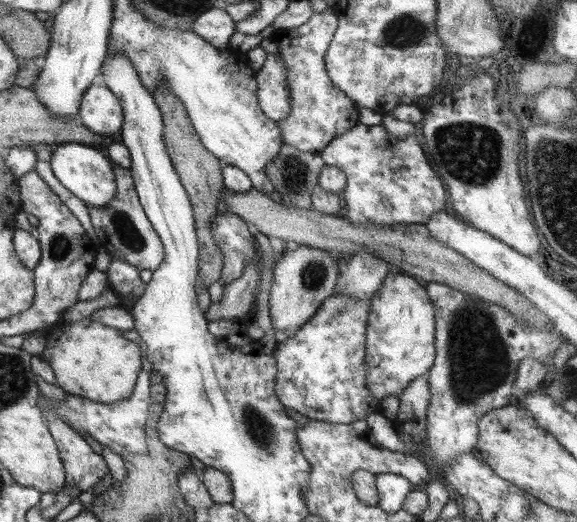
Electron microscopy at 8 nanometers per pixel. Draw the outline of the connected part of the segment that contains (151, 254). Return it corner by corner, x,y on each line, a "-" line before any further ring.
114,166
116,195
104,207
89,207
95,240
113,258
132,264
135,268
156,271
164,261
164,250
139,201
130,169

